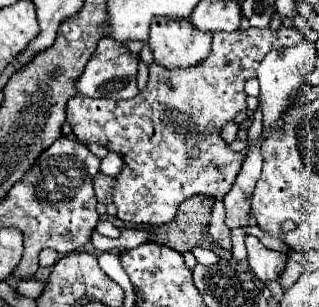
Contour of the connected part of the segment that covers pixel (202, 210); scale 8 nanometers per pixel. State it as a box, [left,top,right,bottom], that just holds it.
[148,194,232,259]

